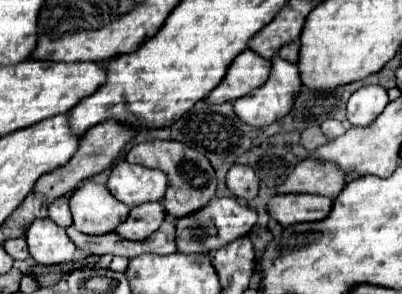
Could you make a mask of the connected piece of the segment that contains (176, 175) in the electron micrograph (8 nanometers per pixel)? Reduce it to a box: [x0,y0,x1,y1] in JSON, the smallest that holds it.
[126,139,216,219]

